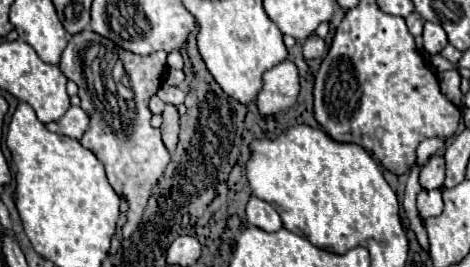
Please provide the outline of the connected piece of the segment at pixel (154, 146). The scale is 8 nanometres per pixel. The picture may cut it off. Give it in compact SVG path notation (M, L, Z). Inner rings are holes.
M83 30L69 38L59 64L61 72L79 86L81 108L89 114L89 130L79 144L103 162L109 184L129 202L127 224L123 226L125 238L141 224L151 190L169 164L169 152L161 142L159 130L151 126L151 112L147 108L149 98L159 90L161 78L165 76L165 60L165 52L139 56L119 48L93 30Z

